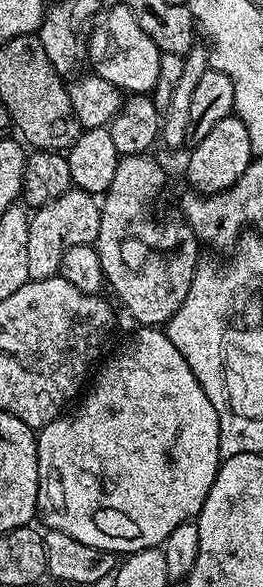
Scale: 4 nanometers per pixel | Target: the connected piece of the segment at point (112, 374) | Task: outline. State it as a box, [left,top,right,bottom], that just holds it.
[37,326,223,538]

